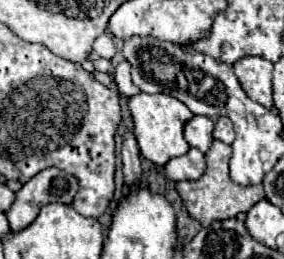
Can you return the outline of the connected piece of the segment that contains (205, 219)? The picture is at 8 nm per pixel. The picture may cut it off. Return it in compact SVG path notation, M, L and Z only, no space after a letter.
M215 140L209 148L209 152L205 154L207 158L207 170L205 174L195 180L195 182L177 182L177 190L189 210L189 214L193 218L197 218L203 226L209 226L213 220L227 220L227 218L235 218L239 212L247 212L249 208L253 208L259 200L265 198L263 186L241 186L235 184L229 176L229 156L231 156L231 146Z

